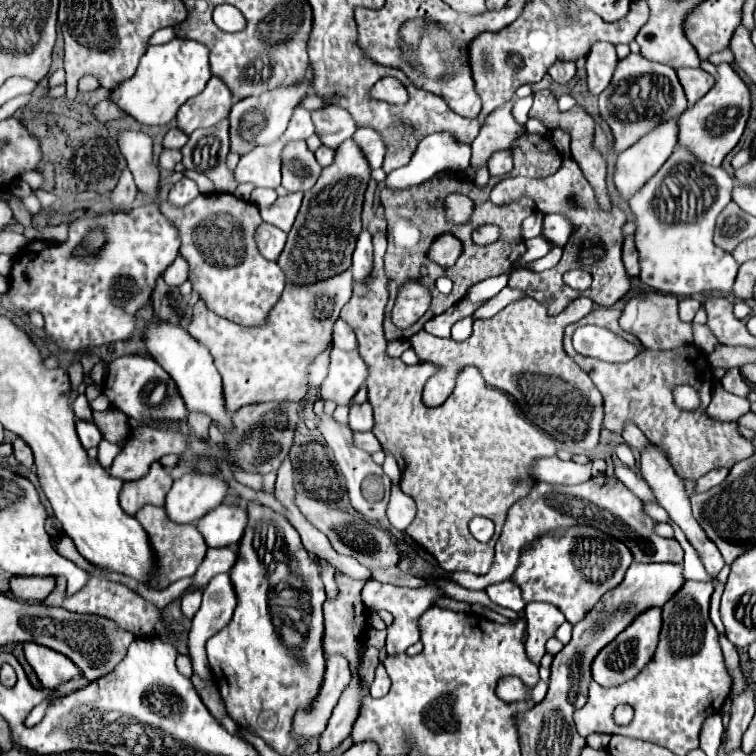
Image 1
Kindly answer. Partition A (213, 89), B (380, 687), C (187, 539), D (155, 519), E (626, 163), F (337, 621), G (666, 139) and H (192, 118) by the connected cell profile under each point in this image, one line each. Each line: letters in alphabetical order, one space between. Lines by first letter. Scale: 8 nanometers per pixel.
A H
B
C D
E G
F

